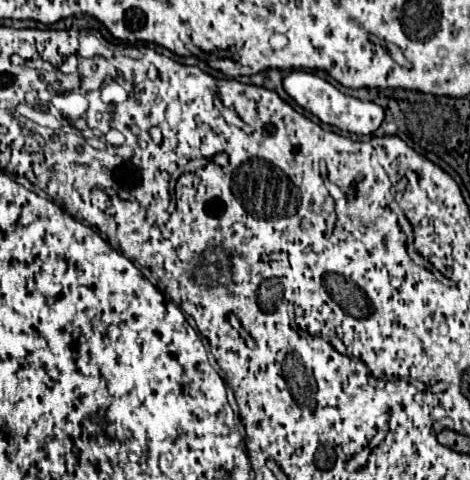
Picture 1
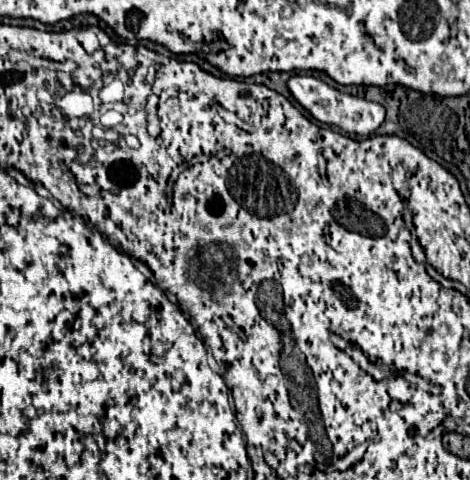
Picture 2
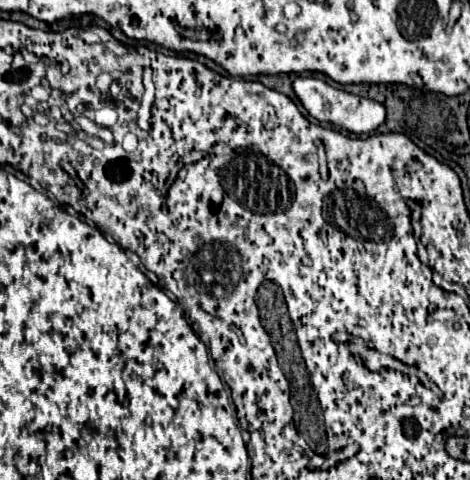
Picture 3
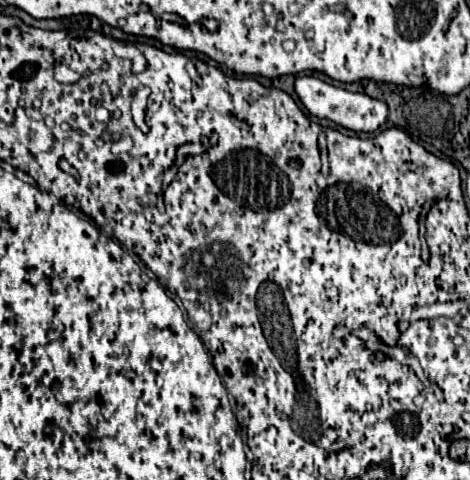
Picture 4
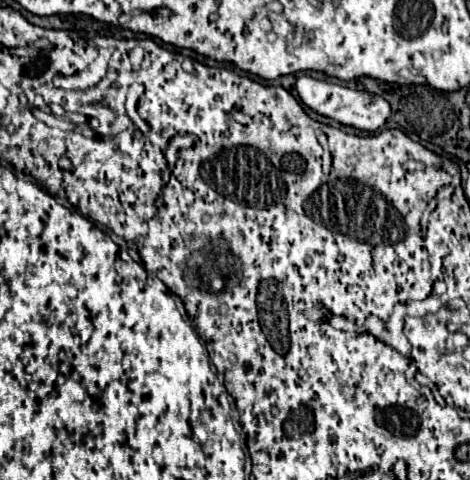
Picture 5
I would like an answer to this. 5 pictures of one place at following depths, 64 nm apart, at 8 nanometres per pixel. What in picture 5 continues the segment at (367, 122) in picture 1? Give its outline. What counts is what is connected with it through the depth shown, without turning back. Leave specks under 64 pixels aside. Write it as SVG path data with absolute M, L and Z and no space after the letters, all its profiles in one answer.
M300 76L296 80L296 90L298 90L300 100L310 110L314 110L322 116L328 116L328 118L332 118L344 126L352 126L352 128L366 130L366 132L376 132L390 118L390 104L382 96L374 96L374 94L368 94L362 90L350 90L350 88L344 88L344 86L334 84L334 82L316 80L312 76Z

